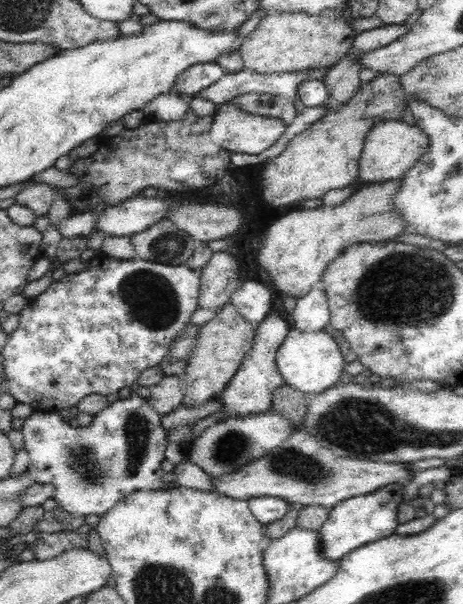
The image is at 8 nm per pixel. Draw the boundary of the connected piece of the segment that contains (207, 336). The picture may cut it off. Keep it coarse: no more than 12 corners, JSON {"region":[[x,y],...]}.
{"region":[[230,301],[200,327],[183,406],[217,400],[256,326]]}

